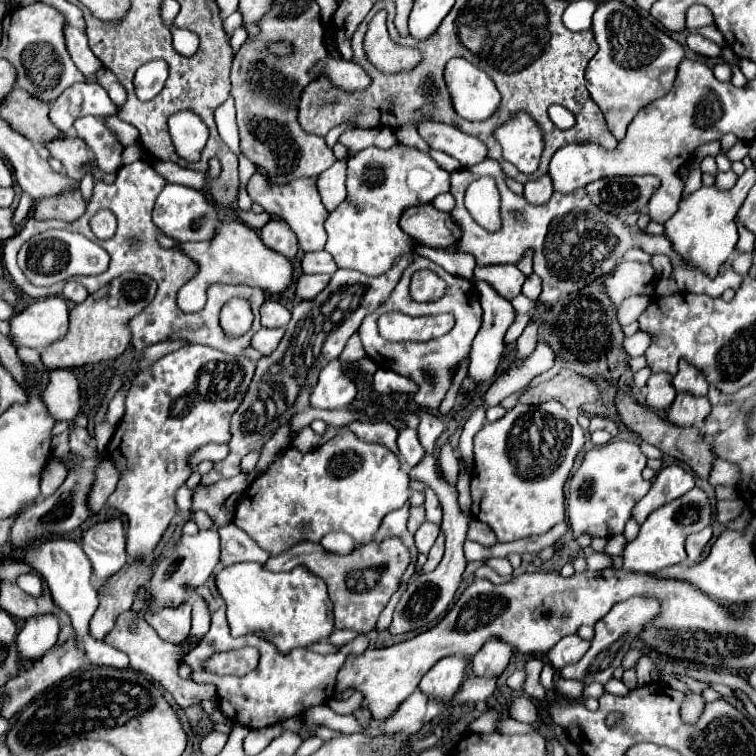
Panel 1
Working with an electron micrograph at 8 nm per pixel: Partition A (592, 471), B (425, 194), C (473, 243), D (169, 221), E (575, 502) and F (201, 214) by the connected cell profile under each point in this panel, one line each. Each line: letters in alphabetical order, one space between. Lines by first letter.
A E
B
C
D F

